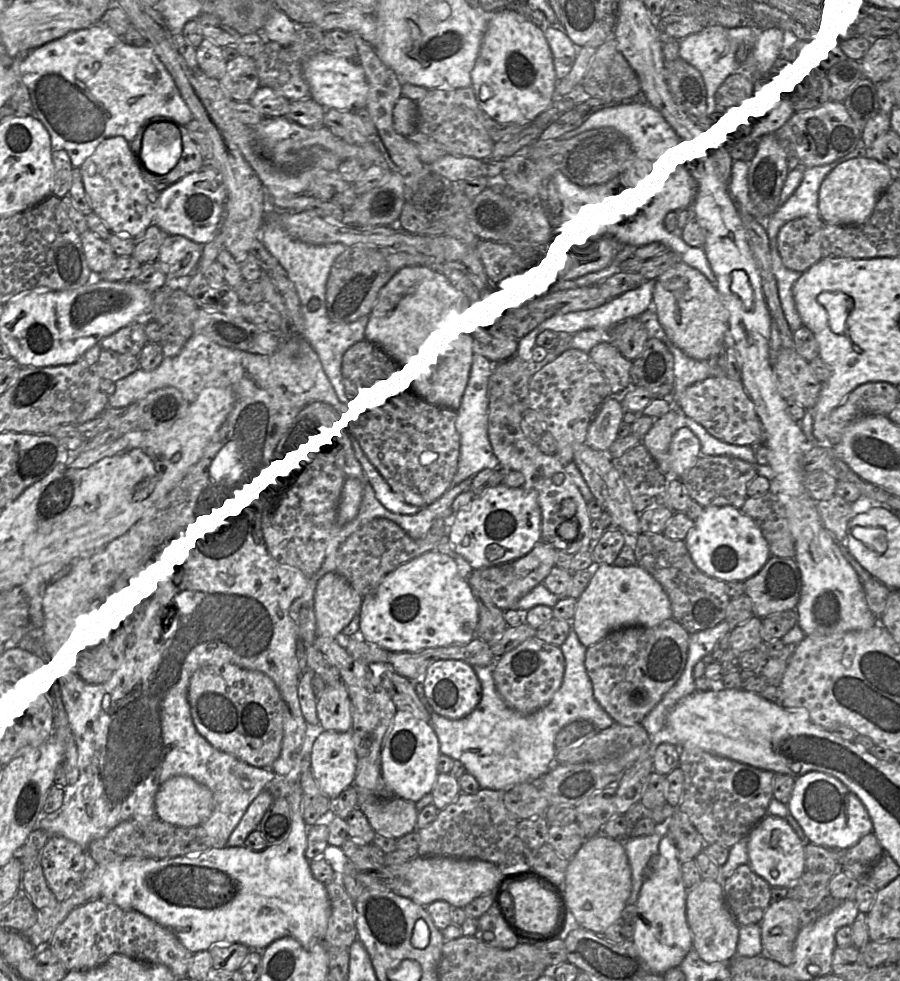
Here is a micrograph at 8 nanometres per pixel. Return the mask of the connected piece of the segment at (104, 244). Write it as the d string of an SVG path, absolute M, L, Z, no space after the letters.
M89 229L80 236L83 252L91 271L100 274L110 269L117 256L109 243Z

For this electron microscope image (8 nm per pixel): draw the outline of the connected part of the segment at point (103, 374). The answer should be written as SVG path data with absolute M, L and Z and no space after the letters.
M102 349L96 362L96 372L103 380L116 382L140 368L138 356Z

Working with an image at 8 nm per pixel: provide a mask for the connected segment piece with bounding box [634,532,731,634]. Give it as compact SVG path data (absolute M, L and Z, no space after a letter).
M643 532L634 546L636 565L647 571L663 588L672 608L672 618L690 634L712 628L726 617L730 601L725 582L707 576L694 564L683 540L672 540L663 534Z

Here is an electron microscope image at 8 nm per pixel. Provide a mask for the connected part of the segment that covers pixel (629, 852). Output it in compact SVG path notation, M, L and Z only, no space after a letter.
M657 824L657 831L654 834L642 837L624 837L622 839L615 839L615 840L623 840L624 850L628 858L629 866L631 869L631 880L632 880L632 887L631 887L631 894L627 900L627 904L635 904L638 895L643 883L643 870L646 866L650 857L654 854L658 853L658 847L661 838L665 835L664 829L659 827Z

